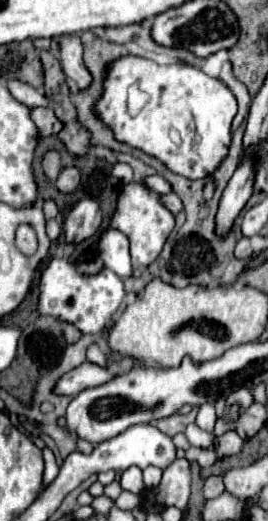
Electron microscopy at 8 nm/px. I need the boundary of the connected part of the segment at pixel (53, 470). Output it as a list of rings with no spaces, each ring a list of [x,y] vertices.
[[[49,447],[43,449],[43,461],[45,461],[45,471],[43,471],[43,489],[51,485],[51,481],[57,477],[59,473],[59,465],[55,463],[55,455],[51,453]]]

